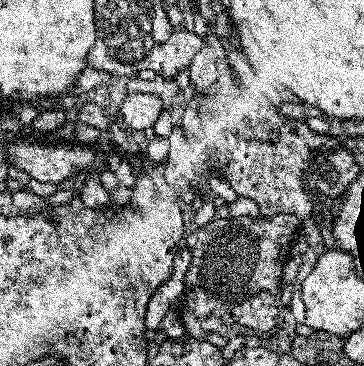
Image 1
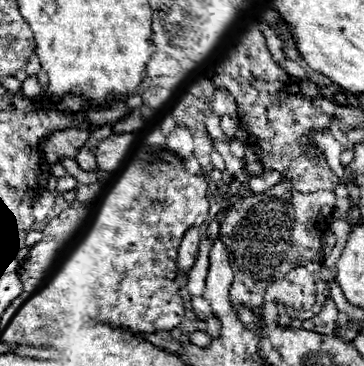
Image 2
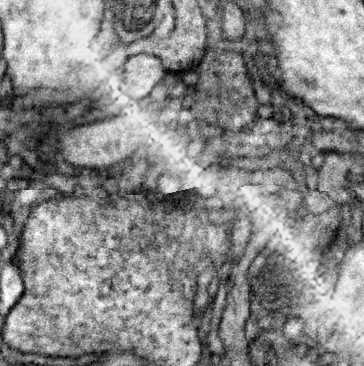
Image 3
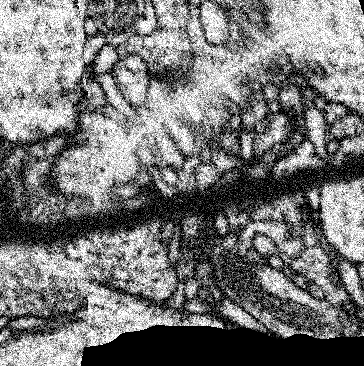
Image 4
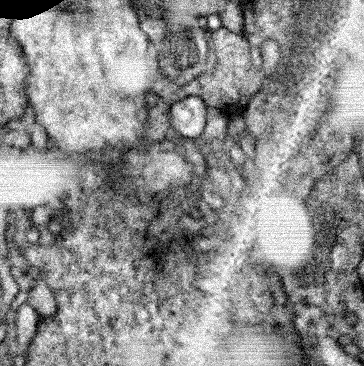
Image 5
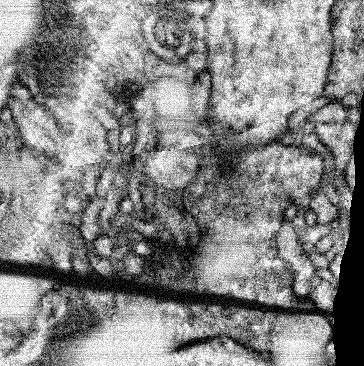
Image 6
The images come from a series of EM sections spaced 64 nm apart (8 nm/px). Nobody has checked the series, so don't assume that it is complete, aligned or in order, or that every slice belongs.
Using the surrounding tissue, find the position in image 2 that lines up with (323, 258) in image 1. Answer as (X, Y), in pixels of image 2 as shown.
(356, 237)

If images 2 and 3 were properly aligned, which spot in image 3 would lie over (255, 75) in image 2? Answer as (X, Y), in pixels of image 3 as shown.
(232, 103)

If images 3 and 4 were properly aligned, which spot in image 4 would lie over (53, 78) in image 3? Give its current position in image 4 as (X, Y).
(25, 107)

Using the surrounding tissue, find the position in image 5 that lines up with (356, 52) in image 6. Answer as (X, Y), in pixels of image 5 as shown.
(0, 88)

